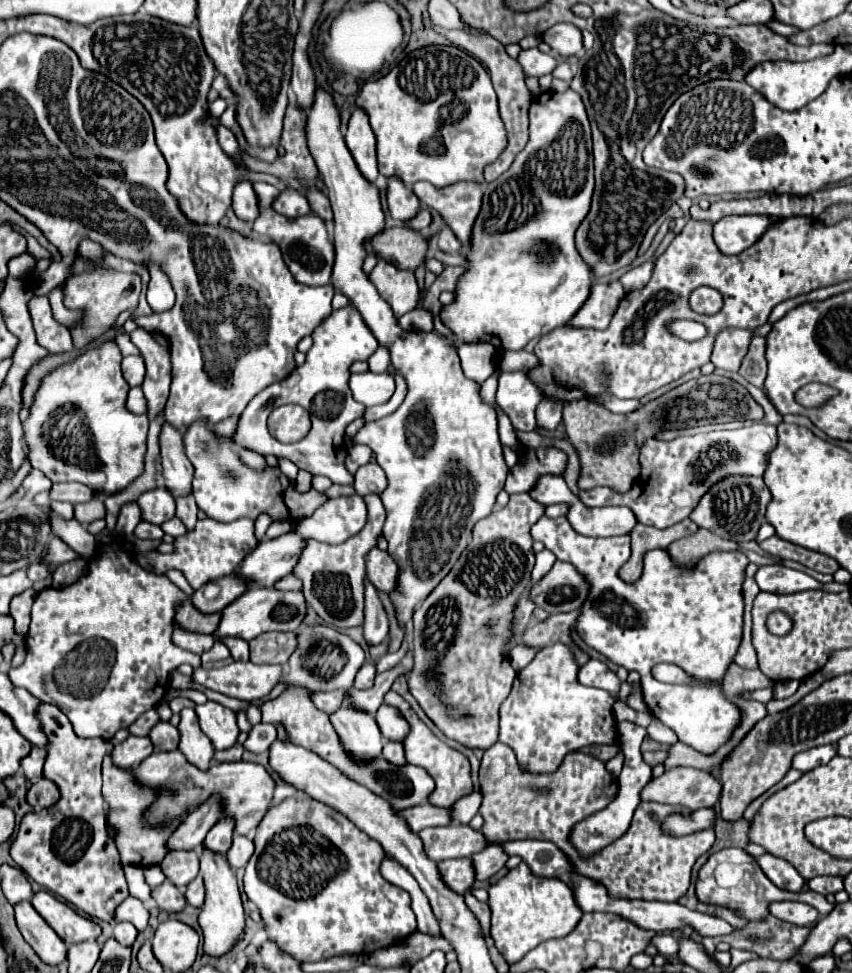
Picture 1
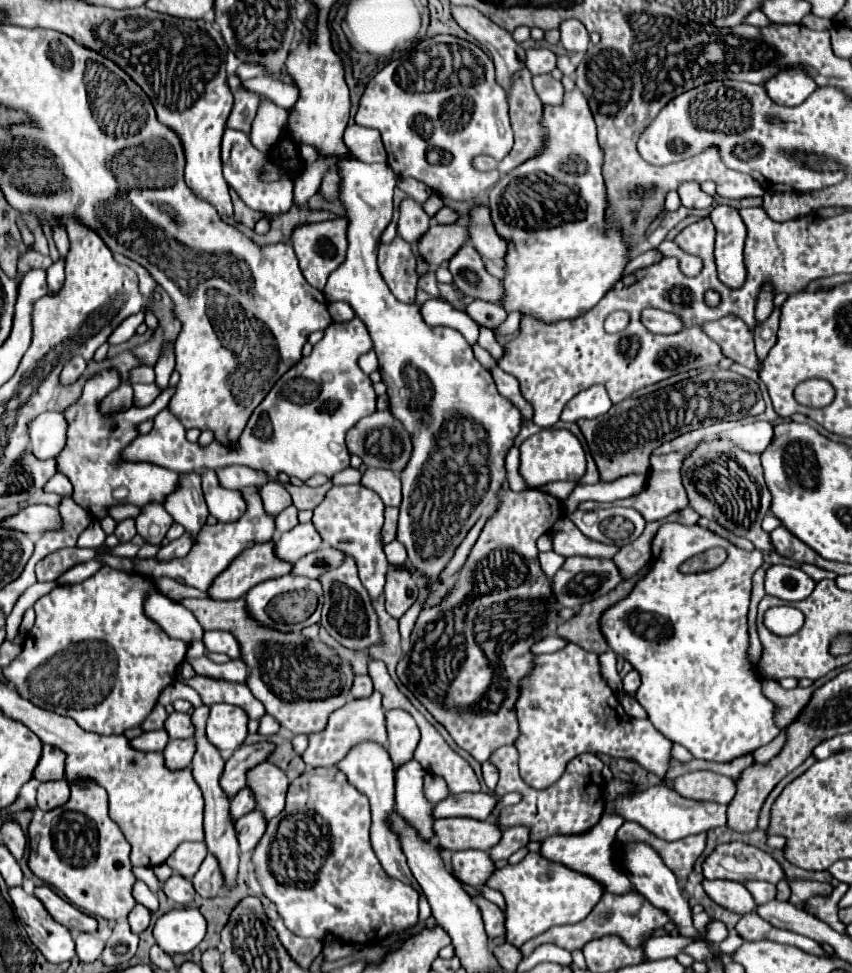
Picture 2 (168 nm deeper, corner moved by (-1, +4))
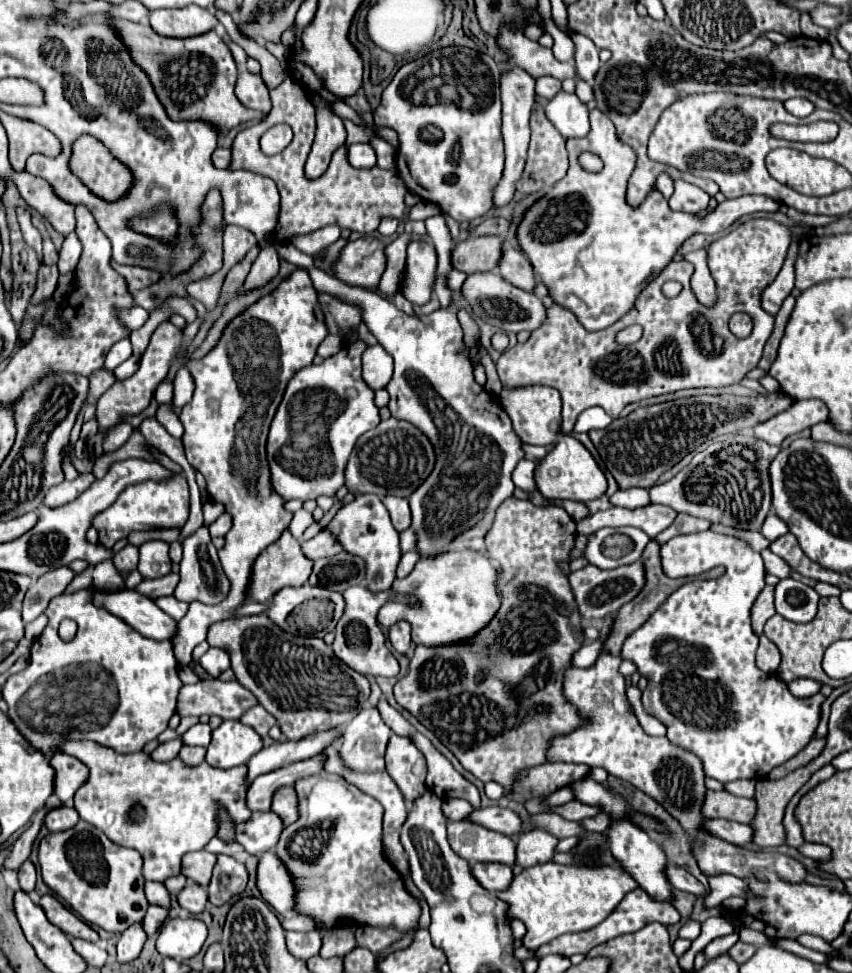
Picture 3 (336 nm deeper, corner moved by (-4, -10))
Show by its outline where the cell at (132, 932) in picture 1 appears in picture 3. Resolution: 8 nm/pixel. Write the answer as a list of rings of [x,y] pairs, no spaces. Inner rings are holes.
[[[149,907],[147,909],[147,913],[145,913],[145,917],[143,917],[143,929],[145,929],[145,933],[147,933],[147,937],[151,937],[159,927],[161,927],[161,923],[165,921],[165,917],[167,917],[167,913],[169,913],[169,909],[163,909],[163,907]]]

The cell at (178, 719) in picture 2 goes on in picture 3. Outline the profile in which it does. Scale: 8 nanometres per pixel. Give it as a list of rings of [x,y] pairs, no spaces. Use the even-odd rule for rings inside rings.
[[[197,723],[193,725],[189,731],[185,731],[181,735],[183,745],[199,745],[199,747],[207,747],[211,739],[211,727],[205,723]]]

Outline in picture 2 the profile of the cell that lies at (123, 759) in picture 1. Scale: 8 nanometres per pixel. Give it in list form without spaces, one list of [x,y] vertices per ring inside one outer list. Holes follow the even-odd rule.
[[[158,729],[158,731],[146,731],[140,737],[132,739],[130,743],[138,751],[164,751],[168,741],[170,741],[168,733],[164,729]]]

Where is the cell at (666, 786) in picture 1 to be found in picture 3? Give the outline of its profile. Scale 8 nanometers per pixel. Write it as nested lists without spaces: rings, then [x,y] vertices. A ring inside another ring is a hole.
[[[707,791],[701,813],[707,819],[729,819],[737,823],[749,823],[755,815],[755,801],[735,797],[727,791]]]

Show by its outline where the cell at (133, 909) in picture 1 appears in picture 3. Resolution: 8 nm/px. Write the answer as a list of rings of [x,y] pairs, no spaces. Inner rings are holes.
[[[147,881],[145,883],[145,897],[151,905],[157,905],[157,907],[169,907],[169,893],[165,889],[163,883],[157,883],[157,881]]]

